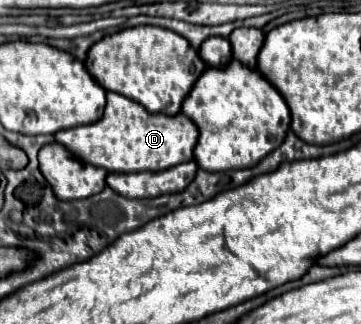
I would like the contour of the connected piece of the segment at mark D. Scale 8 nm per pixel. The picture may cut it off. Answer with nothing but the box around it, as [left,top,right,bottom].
[55,92,197,172]

